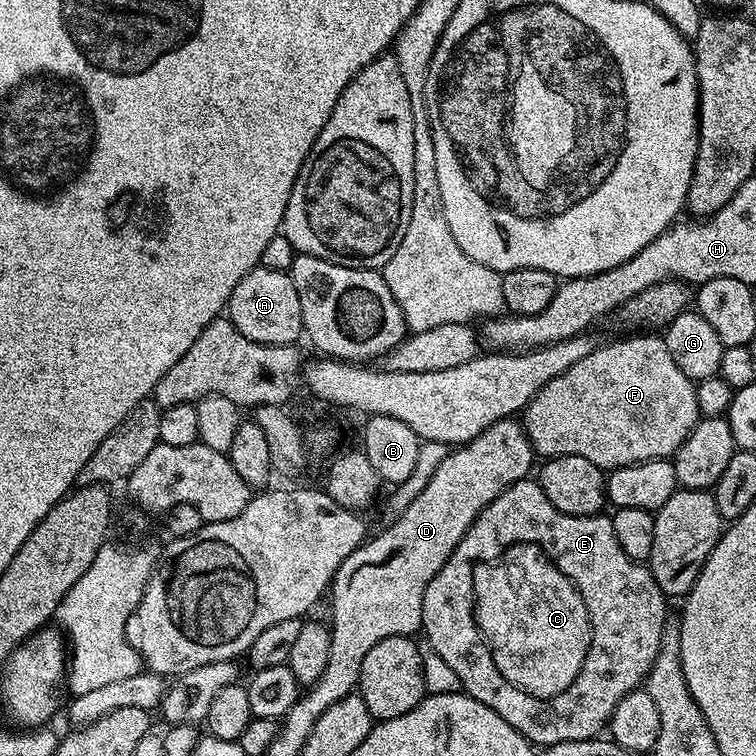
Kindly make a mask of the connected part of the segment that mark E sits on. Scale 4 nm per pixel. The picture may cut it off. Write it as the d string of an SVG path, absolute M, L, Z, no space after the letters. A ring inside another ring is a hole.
M525 478L510 485L502 494L498 494L498 498L494 498L494 502L490 502L490 506L480 511L478 518L474 518L474 522L466 530L462 542L458 542L454 554L450 554L442 570L438 570L434 578L430 578L430 586L426 586L426 594L422 598L420 627L426 643L447 662L454 674L458 674L460 687L467 695L482 702L482 706L490 706L494 714L506 718L506 722L510 722L510 726L514 726L514 730L518 730L518 734L522 734L534 746L547 746L558 742L595 740L607 729L618 702L648 679L648 672L654 666L654 658L664 637L664 625L669 619L667 603L669 601L658 582L654 582L654 574L647 563L630 559L626 550L618 546L611 515L571 516L560 512L554 502L546 498L540 483L535 479ZM513 544L540 545L556 563L558 570L562 570L562 574L566 574L566 578L574 582L574 586L582 594L582 602L586 602L586 610L592 615L592 641L586 654L586 662L582 662L578 678L574 678L574 682L570 682L570 686L552 700L534 698L506 682L494 662L491 648L484 643L480 628L476 625L472 569L481 562L499 560L500 555Z

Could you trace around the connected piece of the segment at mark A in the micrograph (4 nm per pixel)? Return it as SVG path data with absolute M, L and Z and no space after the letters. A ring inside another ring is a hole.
M259 266L247 272L242 282L234 286L234 294L230 294L228 299L226 316L242 335L259 344L295 345L304 331L298 290L289 273Z

